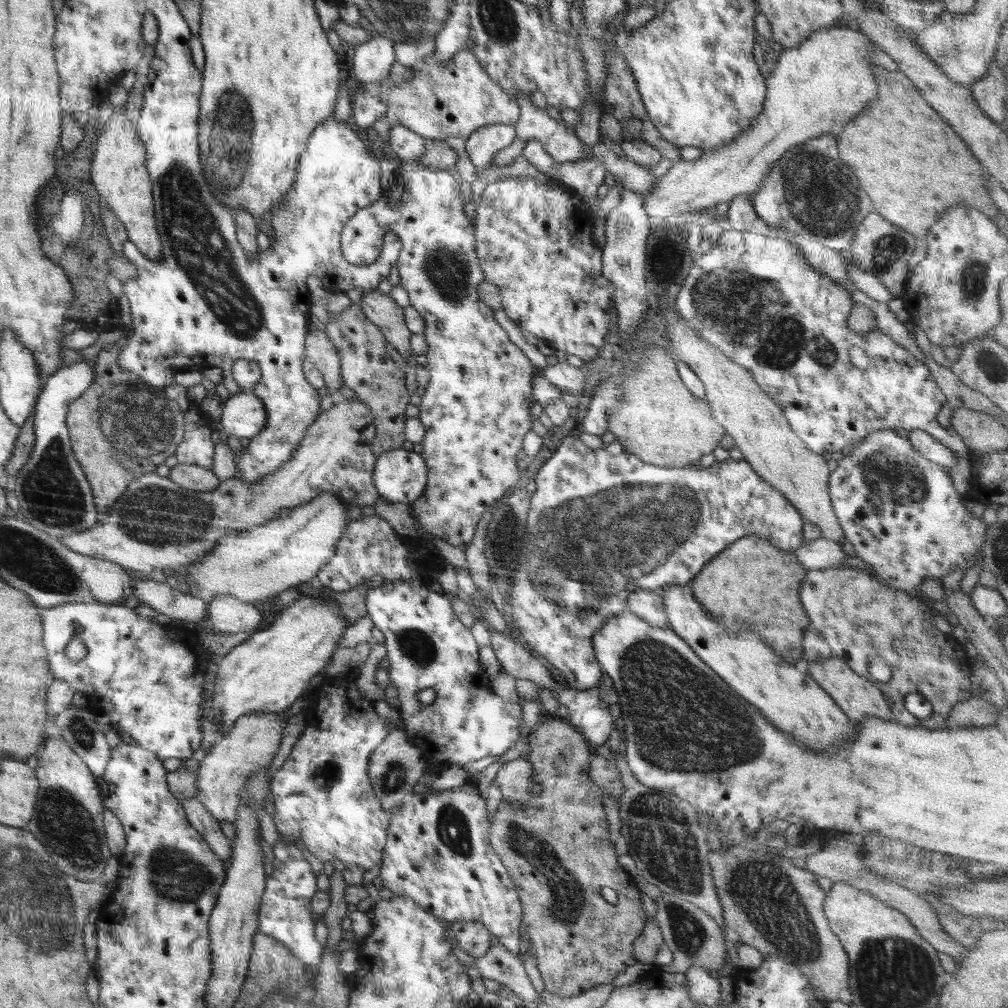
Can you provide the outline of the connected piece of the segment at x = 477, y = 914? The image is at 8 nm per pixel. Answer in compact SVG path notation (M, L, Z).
M476 786L438 792L431 789L415 790L399 806L390 811L387 842L384 848L378 883L396 896L408 896L420 908L448 923L465 921L479 923L498 938L498 942L514 955L521 955L520 926L522 906L518 890L512 882L500 856L490 844L488 810L485 796Z

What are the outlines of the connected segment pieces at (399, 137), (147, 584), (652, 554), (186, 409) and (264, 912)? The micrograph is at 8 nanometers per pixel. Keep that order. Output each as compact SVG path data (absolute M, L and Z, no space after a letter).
M392 122L388 144L405 166L412 166L414 163L416 164L416 161L422 159L426 152L425 142L426 139L423 136L412 132L402 124Z
M142 576L134 583L134 596L170 618L192 621L198 626L206 619L206 600L170 587L161 577Z
M578 433L563 438L560 448L553 453L539 469L534 479L537 489L530 499L530 508L526 519L526 532L520 544L521 556L510 575L510 597L506 602L507 615L510 629L518 631L524 636L524 640L542 657L553 664L561 676L567 681L569 689L574 691L596 691L603 679L603 671L600 663L595 658L593 648L593 636L596 631L604 626L608 619L620 614L627 609L628 596L634 590L646 589L656 591L658 588L668 586L682 586L689 584L691 580L726 546L744 538L744 536L756 535L768 540L778 550L793 552L804 544L802 532L802 516L794 505L772 485L768 484L744 459L734 460L730 457L722 462L715 461L709 467L701 467L700 470L692 467L659 467L654 464L642 462L636 455L626 453L619 455L610 454L606 448L590 449L585 446Z
M176 382L166 386L164 392L170 400L179 404L184 413L184 434L182 443L177 447L174 456L180 464L198 465L212 468L215 445L210 438L211 415L199 404L187 397L187 388Z
M278 836L277 843L272 846L274 852L273 872L266 876L265 890L262 895L260 908L258 912L258 932L272 936L280 943L284 944L289 950L310 970L312 977L316 975L316 968L322 958L323 944L314 937L314 925L316 919L311 914L310 901L313 900L316 892L319 890L310 863L304 859L302 850L297 848L296 844L288 844Z

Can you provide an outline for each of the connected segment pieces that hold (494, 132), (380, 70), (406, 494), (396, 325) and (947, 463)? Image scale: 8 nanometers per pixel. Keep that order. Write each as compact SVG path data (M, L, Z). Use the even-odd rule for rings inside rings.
M495 124L474 131L465 142L465 149L477 171L493 166L497 152L504 150L515 138L515 125Z
M374 33L368 41L357 45L352 58L356 80L372 88L388 78L390 67L396 62L395 43L386 35Z
M401 447L376 459L372 482L379 496L390 503L412 503L423 494L427 476L424 456Z
M378 288L367 290L360 298L362 313L374 323L385 339L404 357L413 354L411 336L405 322L405 311L390 295L381 293Z
M910 430L908 440L913 448L930 462L940 464L946 469L954 468L958 464L957 454L926 431Z

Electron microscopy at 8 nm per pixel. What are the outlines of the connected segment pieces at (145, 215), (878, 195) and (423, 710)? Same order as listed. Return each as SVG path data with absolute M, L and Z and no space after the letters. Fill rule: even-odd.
M115 110L96 142L98 150L93 163L94 187L106 206L117 214L125 226L129 236L128 245L136 246L148 260L162 260L162 243L154 220L153 183L148 166L144 166L148 158L144 158L145 144L141 136L121 110Z
M874 64L872 74L878 84L876 98L866 103L866 108L840 130L838 154L860 180L860 186L870 196L878 214L919 239L925 239L926 232L936 223L938 216L956 204L974 207L987 217L996 218L1000 210L991 200L987 188L986 178L990 174L987 170L982 172L980 164L966 148L967 144L960 140L959 134L926 102L918 87L900 70L888 71Z
M384 580L381 586L371 586L366 595L367 616L373 626L381 630L386 638L390 670L390 683L395 685L400 704L401 720L404 722L406 738L422 751L428 760L439 761L443 767L451 764L465 765L467 762L480 760L484 756L503 755L509 747L519 744L521 736L518 730L522 723L520 702L501 700L490 686L480 686L478 676L484 672L479 662L479 646L469 628L462 624L453 611L451 600L436 586L425 583ZM420 691L436 691L436 700L429 706L422 707L418 702Z

